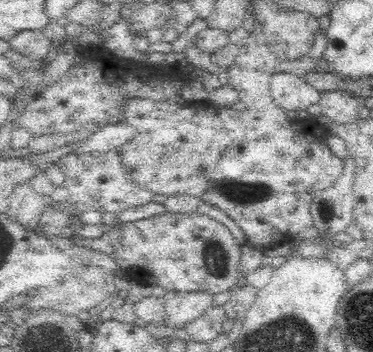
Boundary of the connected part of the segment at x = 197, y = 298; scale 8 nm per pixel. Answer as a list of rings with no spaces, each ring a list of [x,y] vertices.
[[[168,291],[164,303],[164,319],[166,326],[184,329],[194,319],[211,308],[213,295],[206,291],[181,293]]]

